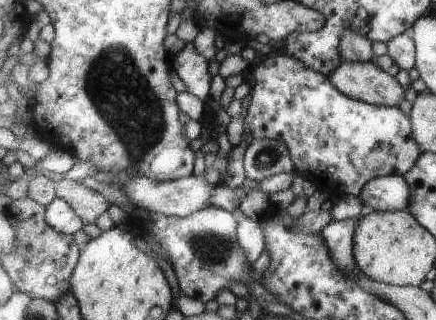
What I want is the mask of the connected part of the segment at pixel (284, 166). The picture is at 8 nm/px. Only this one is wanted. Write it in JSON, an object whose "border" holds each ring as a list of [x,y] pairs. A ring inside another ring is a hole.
{"border":[[[255,138],[244,153],[245,177],[262,182],[265,178],[293,173],[295,166],[289,146],[279,140]]]}

